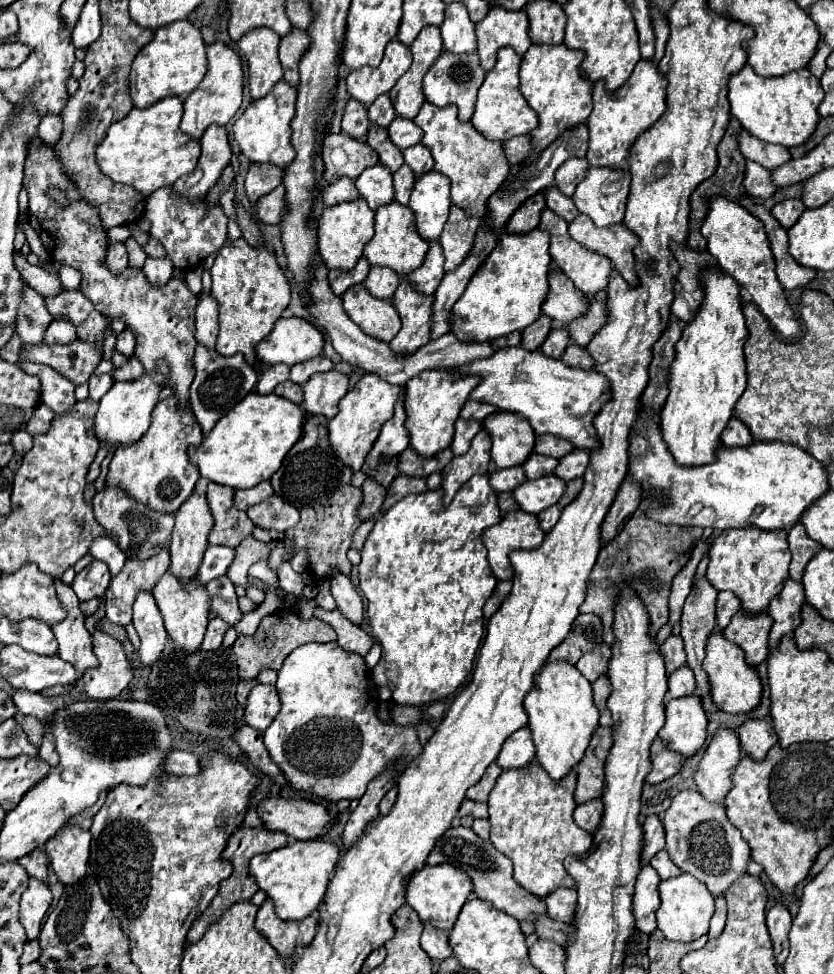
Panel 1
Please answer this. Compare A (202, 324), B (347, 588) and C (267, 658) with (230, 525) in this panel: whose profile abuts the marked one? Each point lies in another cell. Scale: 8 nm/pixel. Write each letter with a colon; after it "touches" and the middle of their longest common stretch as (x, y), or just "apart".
A: apart
B: apart
C: apart

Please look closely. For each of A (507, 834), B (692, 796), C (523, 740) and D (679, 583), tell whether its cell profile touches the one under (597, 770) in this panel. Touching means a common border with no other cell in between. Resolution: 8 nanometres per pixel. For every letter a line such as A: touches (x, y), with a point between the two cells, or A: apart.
A: touches (575, 786)
B: apart
C: apart
D: apart

